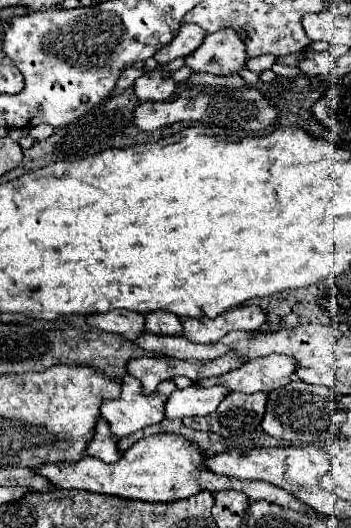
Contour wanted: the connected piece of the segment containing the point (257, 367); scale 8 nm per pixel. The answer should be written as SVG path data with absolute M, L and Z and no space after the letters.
M274 354L264 358L254 358L246 364L242 364L236 370L230 370L228 374L216 376L216 378L204 378L196 384L200 386L224 386L232 392L272 392L276 388L286 386L294 380L294 362L290 358Z

